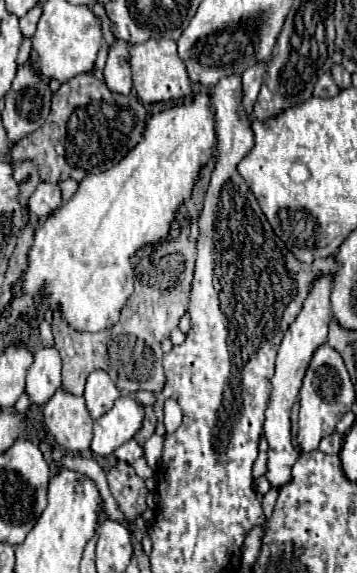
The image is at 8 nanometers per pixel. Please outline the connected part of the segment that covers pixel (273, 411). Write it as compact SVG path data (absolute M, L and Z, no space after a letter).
M317 274L309 286L309 294L303 302L301 312L297 314L295 322L287 328L281 348L277 352L277 368L275 368L275 376L271 378L273 384L273 394L271 394L271 402L267 408L267 418L265 418L265 438L269 442L269 464L267 464L267 478L271 482L273 488L281 488L291 480L291 468L299 458L299 452L291 446L291 408L297 402L297 394L301 388L301 380L305 376L305 370L309 366L309 360L313 356L313 352L325 344L327 340L327 326L331 322L331 302L329 302L329 294L331 294L331 278L327 274Z

